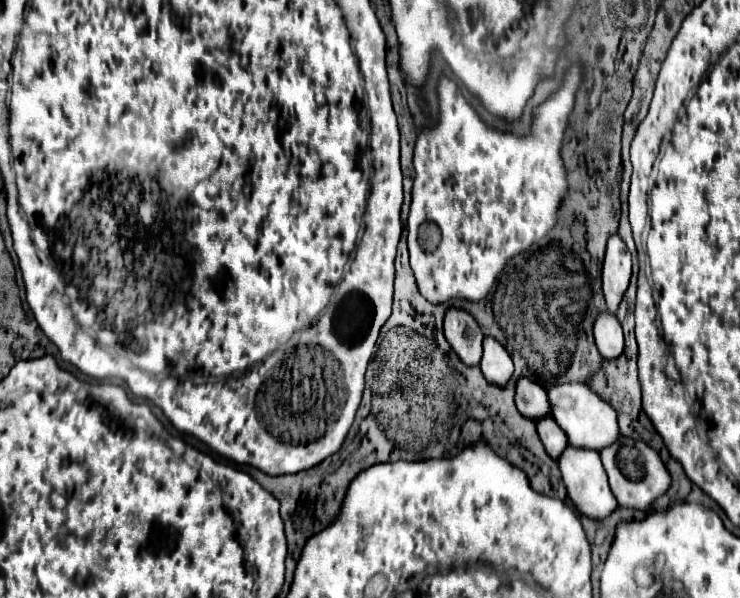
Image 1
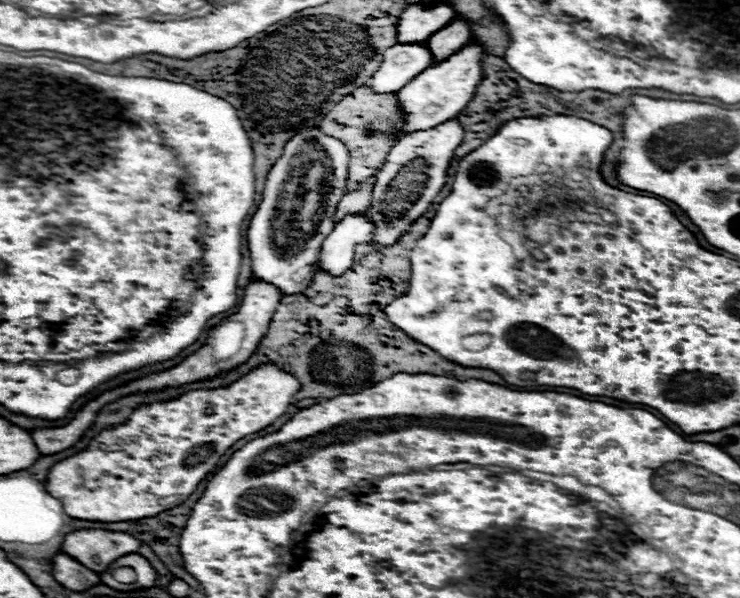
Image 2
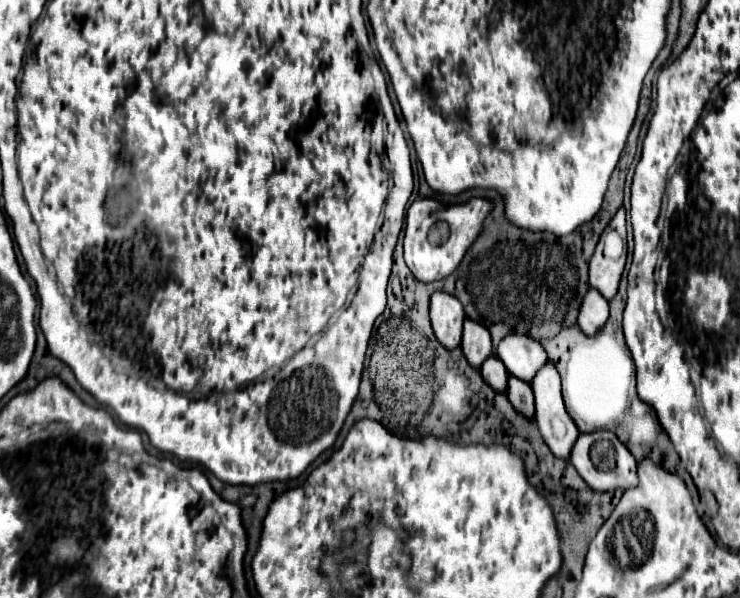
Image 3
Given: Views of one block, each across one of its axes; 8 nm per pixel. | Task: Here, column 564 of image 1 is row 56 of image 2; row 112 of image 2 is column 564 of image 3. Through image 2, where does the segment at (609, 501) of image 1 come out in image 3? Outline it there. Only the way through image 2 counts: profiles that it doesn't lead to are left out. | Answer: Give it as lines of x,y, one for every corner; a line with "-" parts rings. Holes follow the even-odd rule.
548,360
536,372
536,376
532,378
530,386
532,386
532,392
534,392
534,406
536,406
534,420
538,416
538,428
540,428
540,434
544,438
544,442
554,452
554,456
568,460
570,448
574,446
574,440
578,438
580,432
578,432
576,424
570,420
570,416
568,416
568,412
564,408
564,400
562,400
562,394
560,394
560,374
558,374
558,370
556,370
556,366
554,366
552,360

